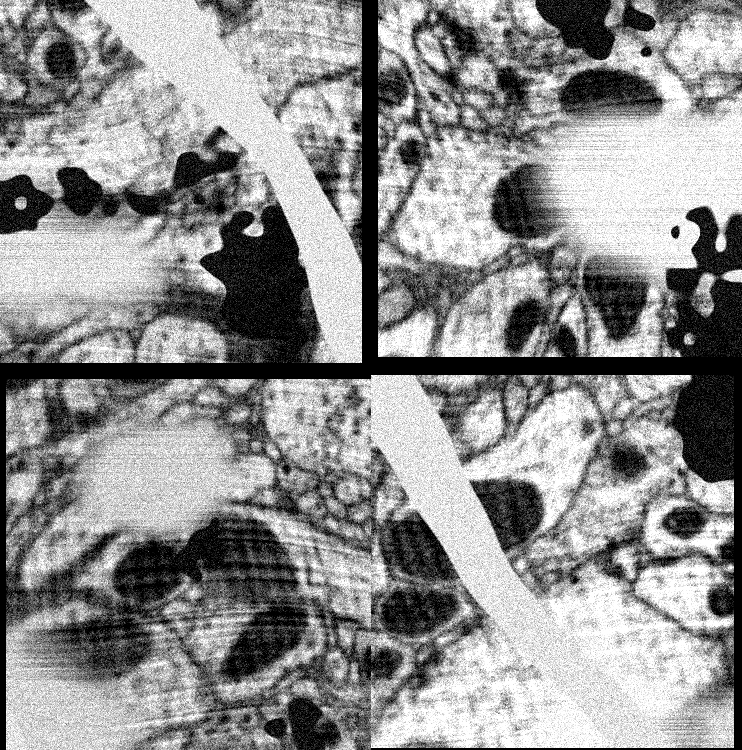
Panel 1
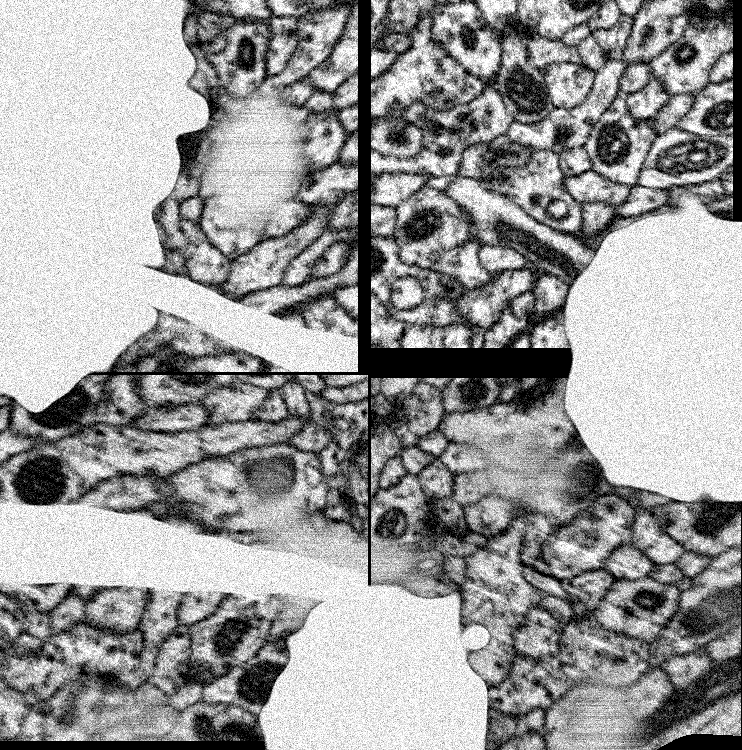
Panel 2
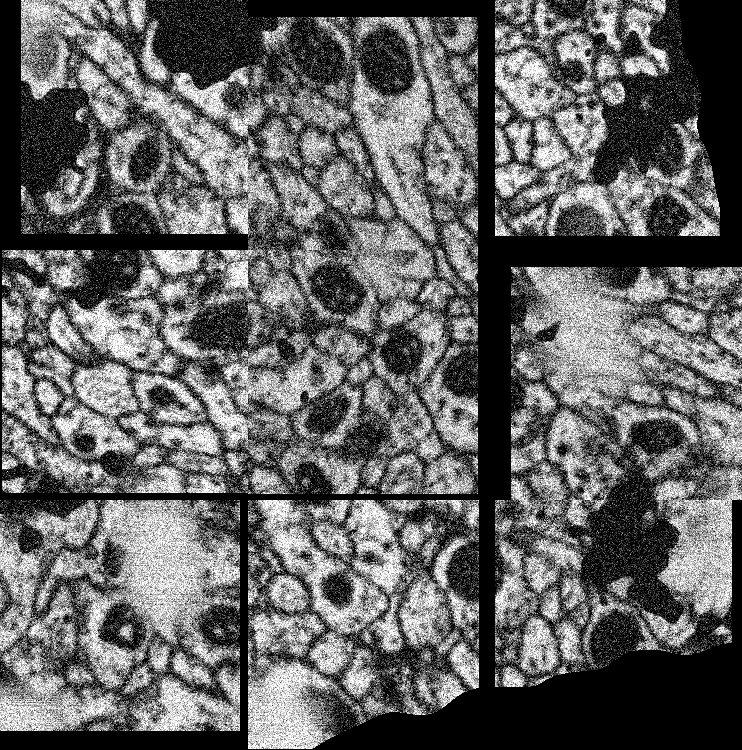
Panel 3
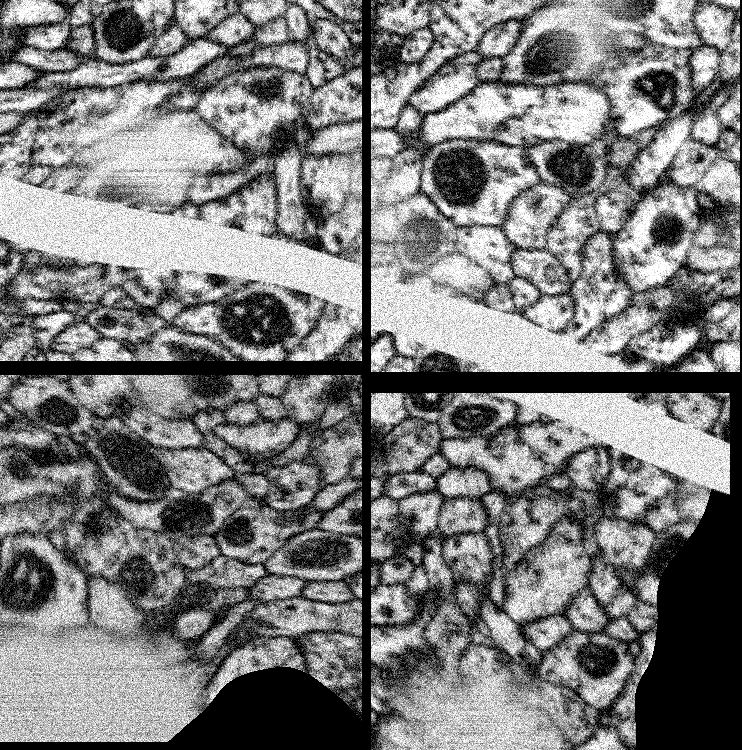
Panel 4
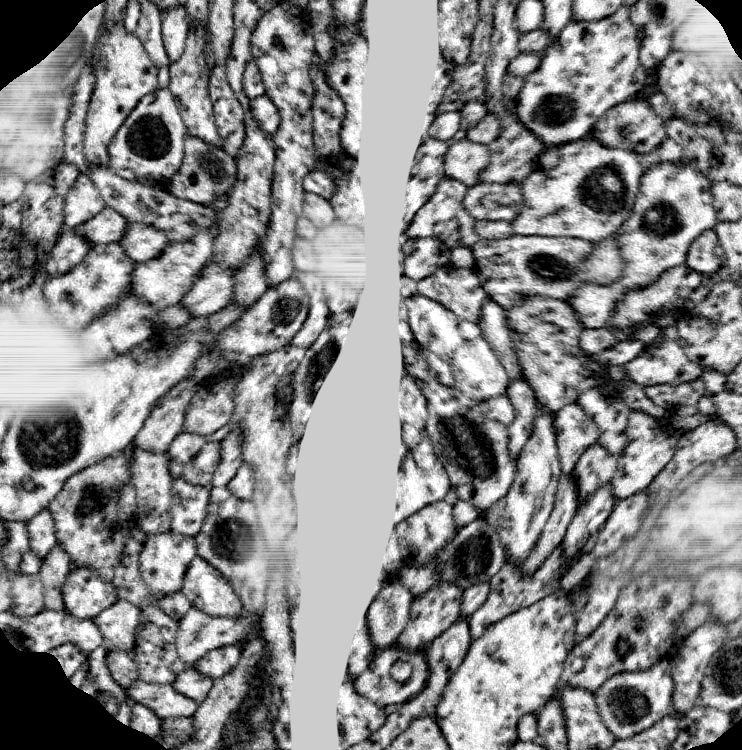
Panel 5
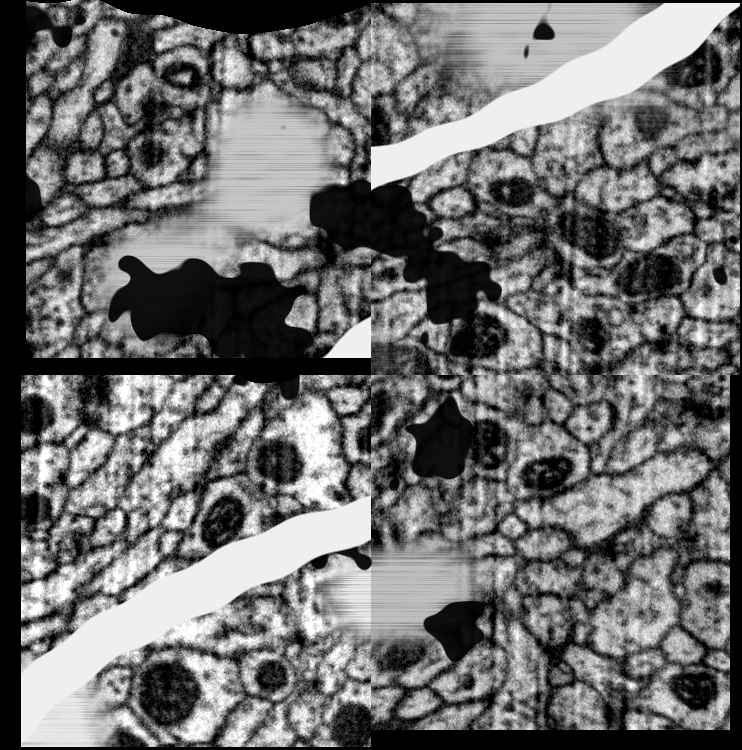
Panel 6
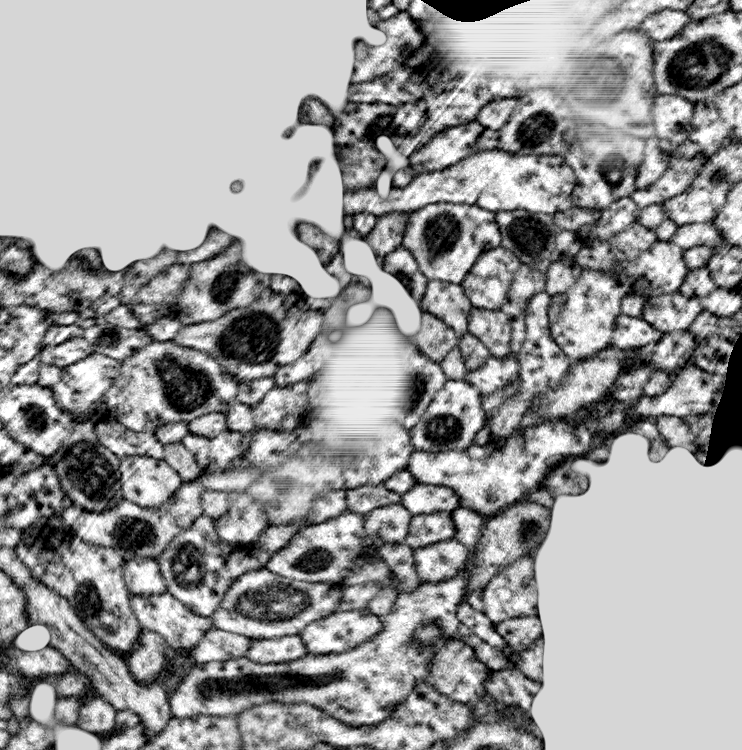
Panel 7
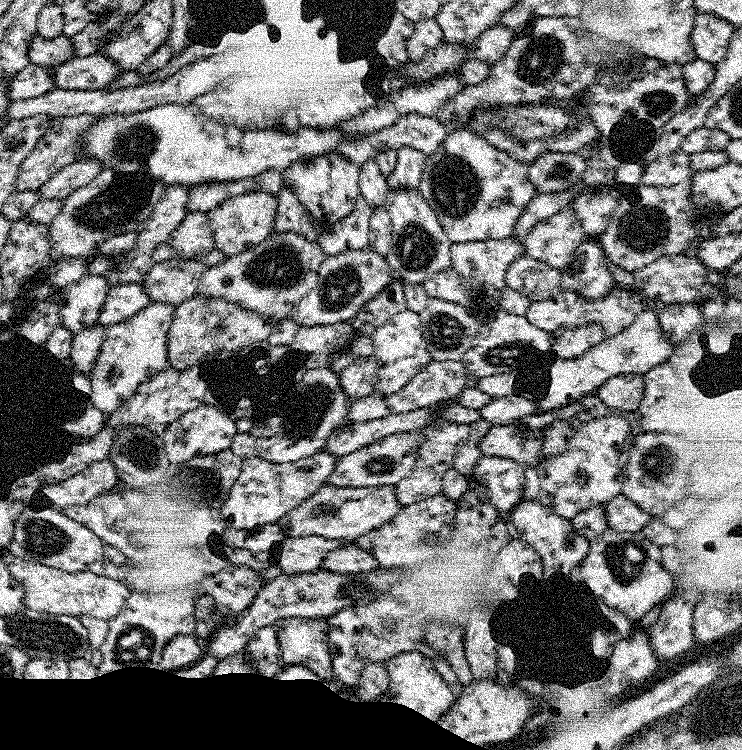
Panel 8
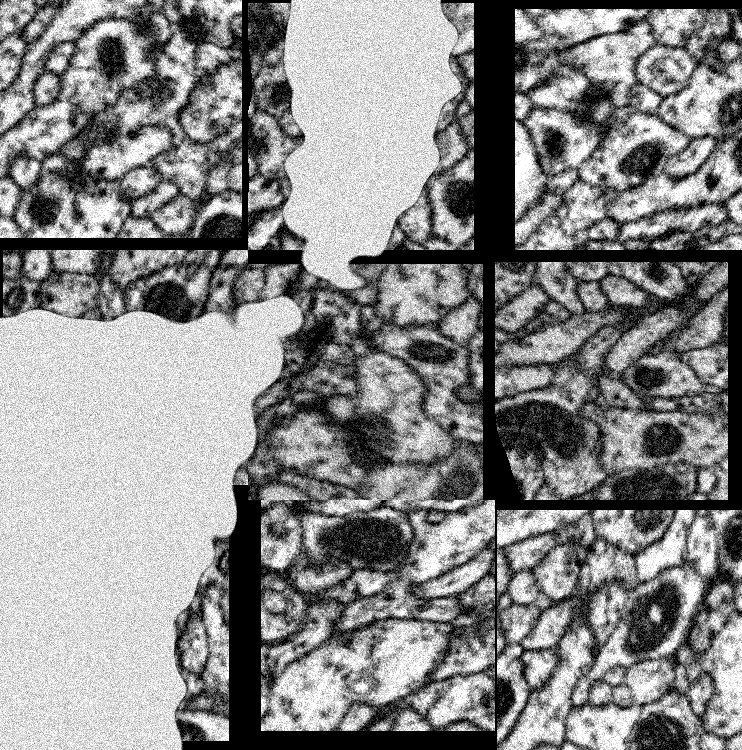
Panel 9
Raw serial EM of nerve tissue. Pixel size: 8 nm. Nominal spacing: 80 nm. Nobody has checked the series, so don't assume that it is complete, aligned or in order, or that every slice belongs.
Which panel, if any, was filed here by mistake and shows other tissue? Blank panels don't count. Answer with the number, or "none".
1

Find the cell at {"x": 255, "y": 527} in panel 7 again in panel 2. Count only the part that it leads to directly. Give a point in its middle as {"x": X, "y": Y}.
{"x": 642, "y": 105}

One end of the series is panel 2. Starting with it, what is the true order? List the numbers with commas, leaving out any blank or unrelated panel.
2, 7, 4, 6, 8, 3, 9, 5

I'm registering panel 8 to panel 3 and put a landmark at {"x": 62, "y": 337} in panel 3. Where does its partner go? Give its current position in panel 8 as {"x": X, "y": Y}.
{"x": 278, "y": 533}

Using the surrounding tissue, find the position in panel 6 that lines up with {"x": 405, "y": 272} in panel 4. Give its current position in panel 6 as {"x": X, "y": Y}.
{"x": 433, "y": 389}

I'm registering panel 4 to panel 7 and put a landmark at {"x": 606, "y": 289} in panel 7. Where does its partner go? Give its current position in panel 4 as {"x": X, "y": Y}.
{"x": 667, "y": 220}

